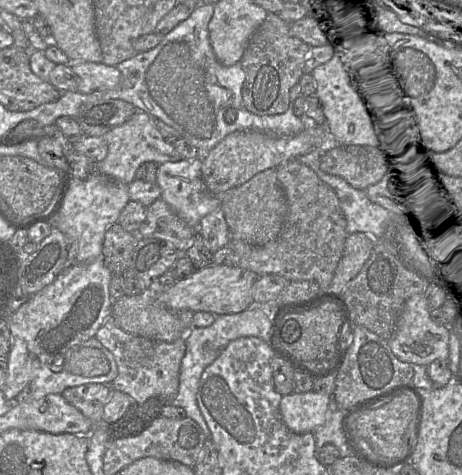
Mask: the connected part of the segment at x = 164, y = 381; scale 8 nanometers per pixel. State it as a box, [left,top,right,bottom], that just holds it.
[95,316,186,404]

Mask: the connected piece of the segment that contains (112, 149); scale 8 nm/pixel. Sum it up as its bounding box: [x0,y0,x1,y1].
[95,111,181,185]

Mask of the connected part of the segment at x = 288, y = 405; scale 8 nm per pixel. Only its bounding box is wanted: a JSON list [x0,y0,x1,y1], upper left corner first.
[280,391,332,432]

